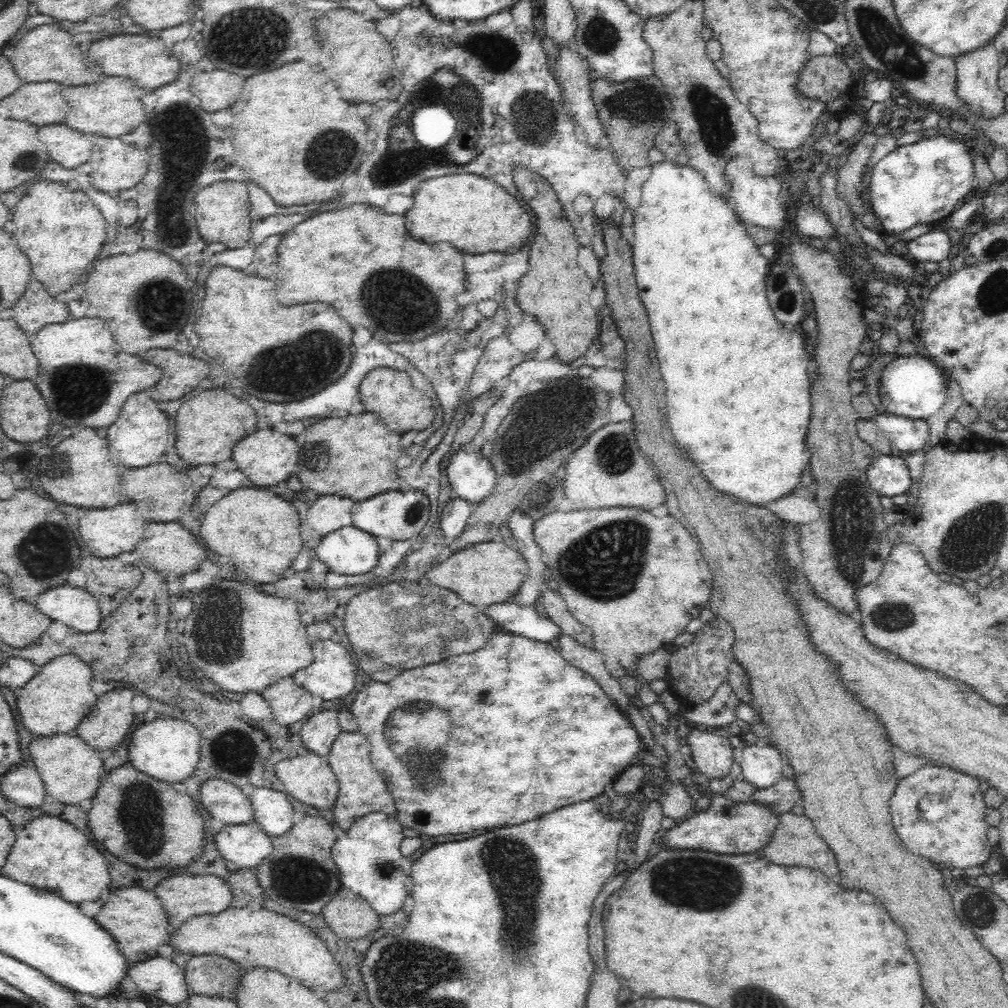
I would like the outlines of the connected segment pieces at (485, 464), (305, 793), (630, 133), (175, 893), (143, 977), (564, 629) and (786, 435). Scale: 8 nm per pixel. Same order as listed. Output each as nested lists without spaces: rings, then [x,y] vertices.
[[[458,450],[447,467],[447,477],[455,495],[476,506],[495,487],[497,475],[490,458],[479,450]]]
[[[308,752],[305,756],[291,757],[276,764],[278,786],[300,802],[320,810],[332,810],[336,804],[339,782],[331,766],[323,758]]]
[[[654,74],[624,82],[612,82],[598,75],[595,82],[591,90],[593,101],[604,130],[612,140],[610,150],[617,163],[625,172],[648,166],[648,151],[655,145],[655,136],[660,126],[670,120],[673,108],[666,98],[664,83]]]
[[[177,873],[168,882],[162,882],[156,895],[164,905],[164,911],[169,918],[173,930],[180,928],[186,921],[198,915],[218,915],[232,907],[233,895],[229,883],[217,876],[192,876]]]
[[[152,957],[128,967],[127,975],[138,986],[140,993],[150,994],[170,1006],[188,1000],[190,992],[184,971],[173,960]]]
[[[547,589],[541,593],[540,599],[548,611],[549,618],[560,627],[561,633],[592,648],[592,630],[573,617],[573,614],[568,610],[567,604],[558,590]]]
[[[666,159],[651,165],[651,174],[642,185],[641,195],[639,206],[633,214],[634,241],[631,251],[635,286],[649,318],[655,357],[658,361],[660,376],[665,384],[667,422],[671,429],[672,438],[715,490],[731,494],[739,503],[745,504],[753,505],[756,502],[778,500],[782,494],[789,494],[799,486],[800,476],[809,466],[809,452],[808,447],[805,446],[805,435],[808,431],[812,407],[812,358],[804,349],[807,339],[796,333],[793,327],[786,328],[784,324],[780,324],[780,321],[775,317],[767,299],[765,283],[766,275],[769,273],[769,260],[758,251],[746,225],[736,216],[730,201],[727,198],[712,195],[710,186],[703,175],[690,163],[681,166],[678,162],[669,162]]]

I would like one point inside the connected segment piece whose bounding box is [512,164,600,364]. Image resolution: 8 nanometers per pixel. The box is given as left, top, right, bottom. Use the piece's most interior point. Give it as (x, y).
(556, 290)

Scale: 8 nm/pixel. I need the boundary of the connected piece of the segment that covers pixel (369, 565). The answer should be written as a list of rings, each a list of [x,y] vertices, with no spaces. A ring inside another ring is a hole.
[[[350,525],[320,537],[314,544],[315,554],[330,572],[350,579],[372,570],[378,562],[376,538]]]

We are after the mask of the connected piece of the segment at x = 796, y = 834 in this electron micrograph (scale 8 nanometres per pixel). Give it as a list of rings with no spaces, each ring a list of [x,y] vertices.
[[[791,812],[779,816],[779,825],[774,831],[772,840],[760,852],[770,862],[777,865],[808,867],[823,872],[830,879],[839,876],[834,853],[816,832],[812,821],[805,815],[798,816]]]

